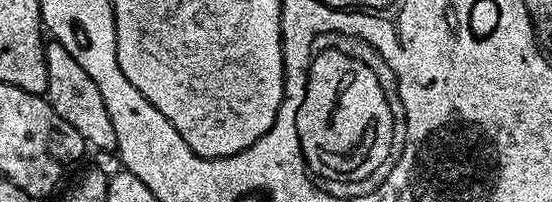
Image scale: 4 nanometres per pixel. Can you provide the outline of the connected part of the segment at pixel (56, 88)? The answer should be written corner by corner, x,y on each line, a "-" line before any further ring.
57,42
48,43
45,47
45,70
49,70
45,98
53,106
53,110
57,110
57,114
61,114
61,118
65,118
65,122
69,122
69,126
73,126
77,134
81,134
84,145
91,147
92,144
99,152
114,153
117,149
117,134
113,131
109,110
105,110
105,102
101,99
93,78
89,78
77,58
73,58
73,54
65,50
65,46

